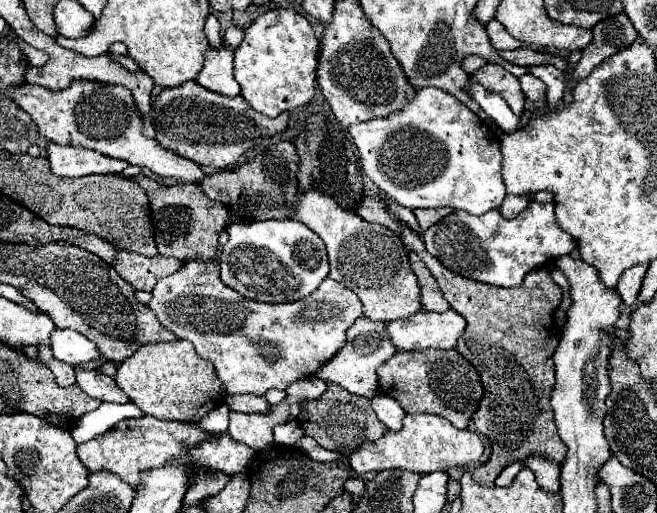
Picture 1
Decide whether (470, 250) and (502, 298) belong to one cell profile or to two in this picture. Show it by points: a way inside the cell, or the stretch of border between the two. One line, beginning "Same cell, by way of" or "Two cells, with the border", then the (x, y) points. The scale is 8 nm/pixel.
Two cells, with the border (422, 234), (427, 251), (433, 257), (436, 257), (447, 269), (487, 285), (504, 288), (520, 287), (531, 271), (546, 265)

